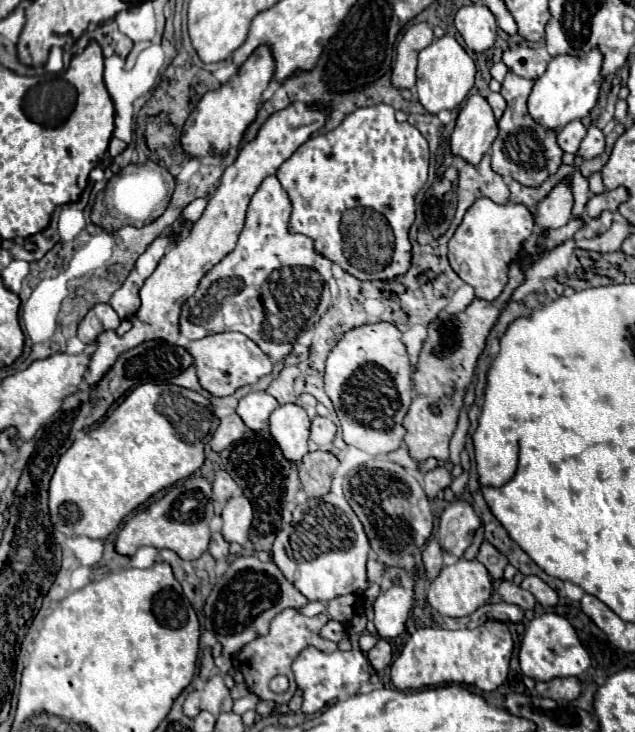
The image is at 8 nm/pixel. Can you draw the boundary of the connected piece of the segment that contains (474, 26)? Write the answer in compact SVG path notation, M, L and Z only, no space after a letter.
M472 3L468 7L462 7L456 13L454 23L456 23L456 29L462 35L466 47L476 53L490 49L496 41L496 31L498 31L496 17L482 3Z

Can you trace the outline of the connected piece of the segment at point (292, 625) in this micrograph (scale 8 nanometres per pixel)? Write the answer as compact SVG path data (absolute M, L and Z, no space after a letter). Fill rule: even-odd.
M290 607L290 609L284 609L280 615L276 615L276 619L270 623L270 633L264 635L264 637L256 637L254 641L250 641L250 643L234 657L234 667L236 667L238 671L242 671L248 689L250 689L260 701L274 701L276 705L288 703L288 701L292 699L294 691L296 691L296 683L294 683L292 669L290 669L290 665L292 665L292 661L296 659L296 655L298 655L304 647L308 647L308 645L312 645L312 647L316 647L316 649L320 649L320 651L326 651L326 653L338 649L336 643L326 641L326 639L322 639L322 637L318 635L320 629L322 629L322 625L326 625L326 623L328 623L326 613L320 613L320 615L316 615L316 617L306 617L306 615L302 615L298 609L292 609L292 607ZM276 675L286 675L286 677L290 679L290 689L288 689L286 693L282 693L282 695L276 695L276 693L272 693L272 691L268 689L270 679L276 677Z

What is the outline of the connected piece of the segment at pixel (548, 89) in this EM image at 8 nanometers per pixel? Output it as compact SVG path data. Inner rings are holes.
M594 47L588 51L588 55L576 57L576 55L558 55L548 63L546 73L536 79L536 85L528 99L528 111L530 115L544 127L560 131L564 125L568 125L574 119L586 117L592 107L598 103L600 87L602 87L602 61L604 55L600 55L600 49Z

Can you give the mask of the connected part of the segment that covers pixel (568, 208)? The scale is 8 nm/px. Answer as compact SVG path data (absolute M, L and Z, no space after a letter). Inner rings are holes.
M560 183L552 189L552 193L538 203L536 209L532 209L536 223L540 225L540 229L554 229L554 227L564 227L570 217L572 217L572 191L568 183Z

